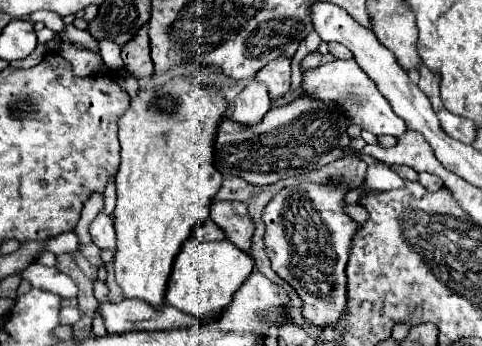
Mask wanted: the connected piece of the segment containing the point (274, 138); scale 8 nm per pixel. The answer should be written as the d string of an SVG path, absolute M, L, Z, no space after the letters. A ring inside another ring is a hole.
M301 95L291 103L271 107L255 127L243 127L241 123L225 119L217 131L215 167L255 187L267 187L345 157L345 149L351 147L351 137L347 135L349 123L345 111L335 103L323 103L311 95Z

